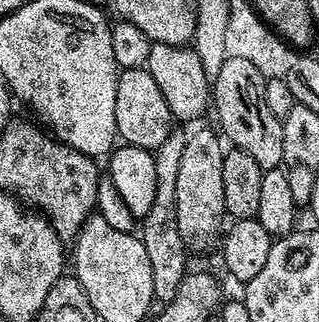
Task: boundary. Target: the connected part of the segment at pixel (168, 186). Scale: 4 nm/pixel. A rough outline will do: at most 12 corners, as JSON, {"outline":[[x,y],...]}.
{"outline":[[185,136],[155,151],[158,190],[138,234],[154,300],[168,303],[189,270],[175,182]]}

